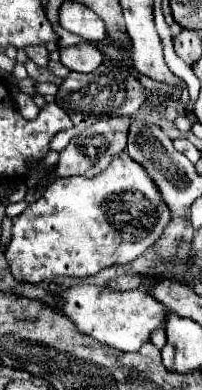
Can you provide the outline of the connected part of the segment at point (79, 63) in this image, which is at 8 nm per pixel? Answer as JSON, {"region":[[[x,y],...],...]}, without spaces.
{"region":[[[79,44],[79,46],[67,46],[67,48],[59,48],[59,62],[75,72],[93,72],[101,62],[103,56],[99,52],[99,48],[91,46],[91,44]]]}

